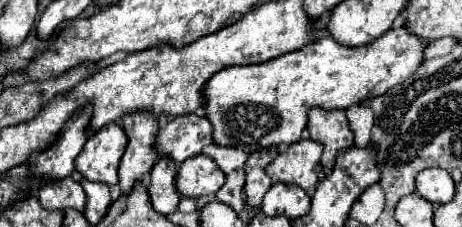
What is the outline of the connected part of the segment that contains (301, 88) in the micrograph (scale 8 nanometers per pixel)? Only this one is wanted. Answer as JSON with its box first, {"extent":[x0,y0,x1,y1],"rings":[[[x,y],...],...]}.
{"extent":[204,28,426,154],"rings":[[[396,28],[358,48],[348,48],[332,36],[322,36],[296,52],[262,64],[224,68],[204,86],[204,116],[212,124],[212,140],[216,146],[240,148],[246,154],[268,146],[294,144],[306,128],[306,112],[310,108],[344,110],[386,94],[416,72],[422,64],[424,48],[426,42],[422,38]]]}

